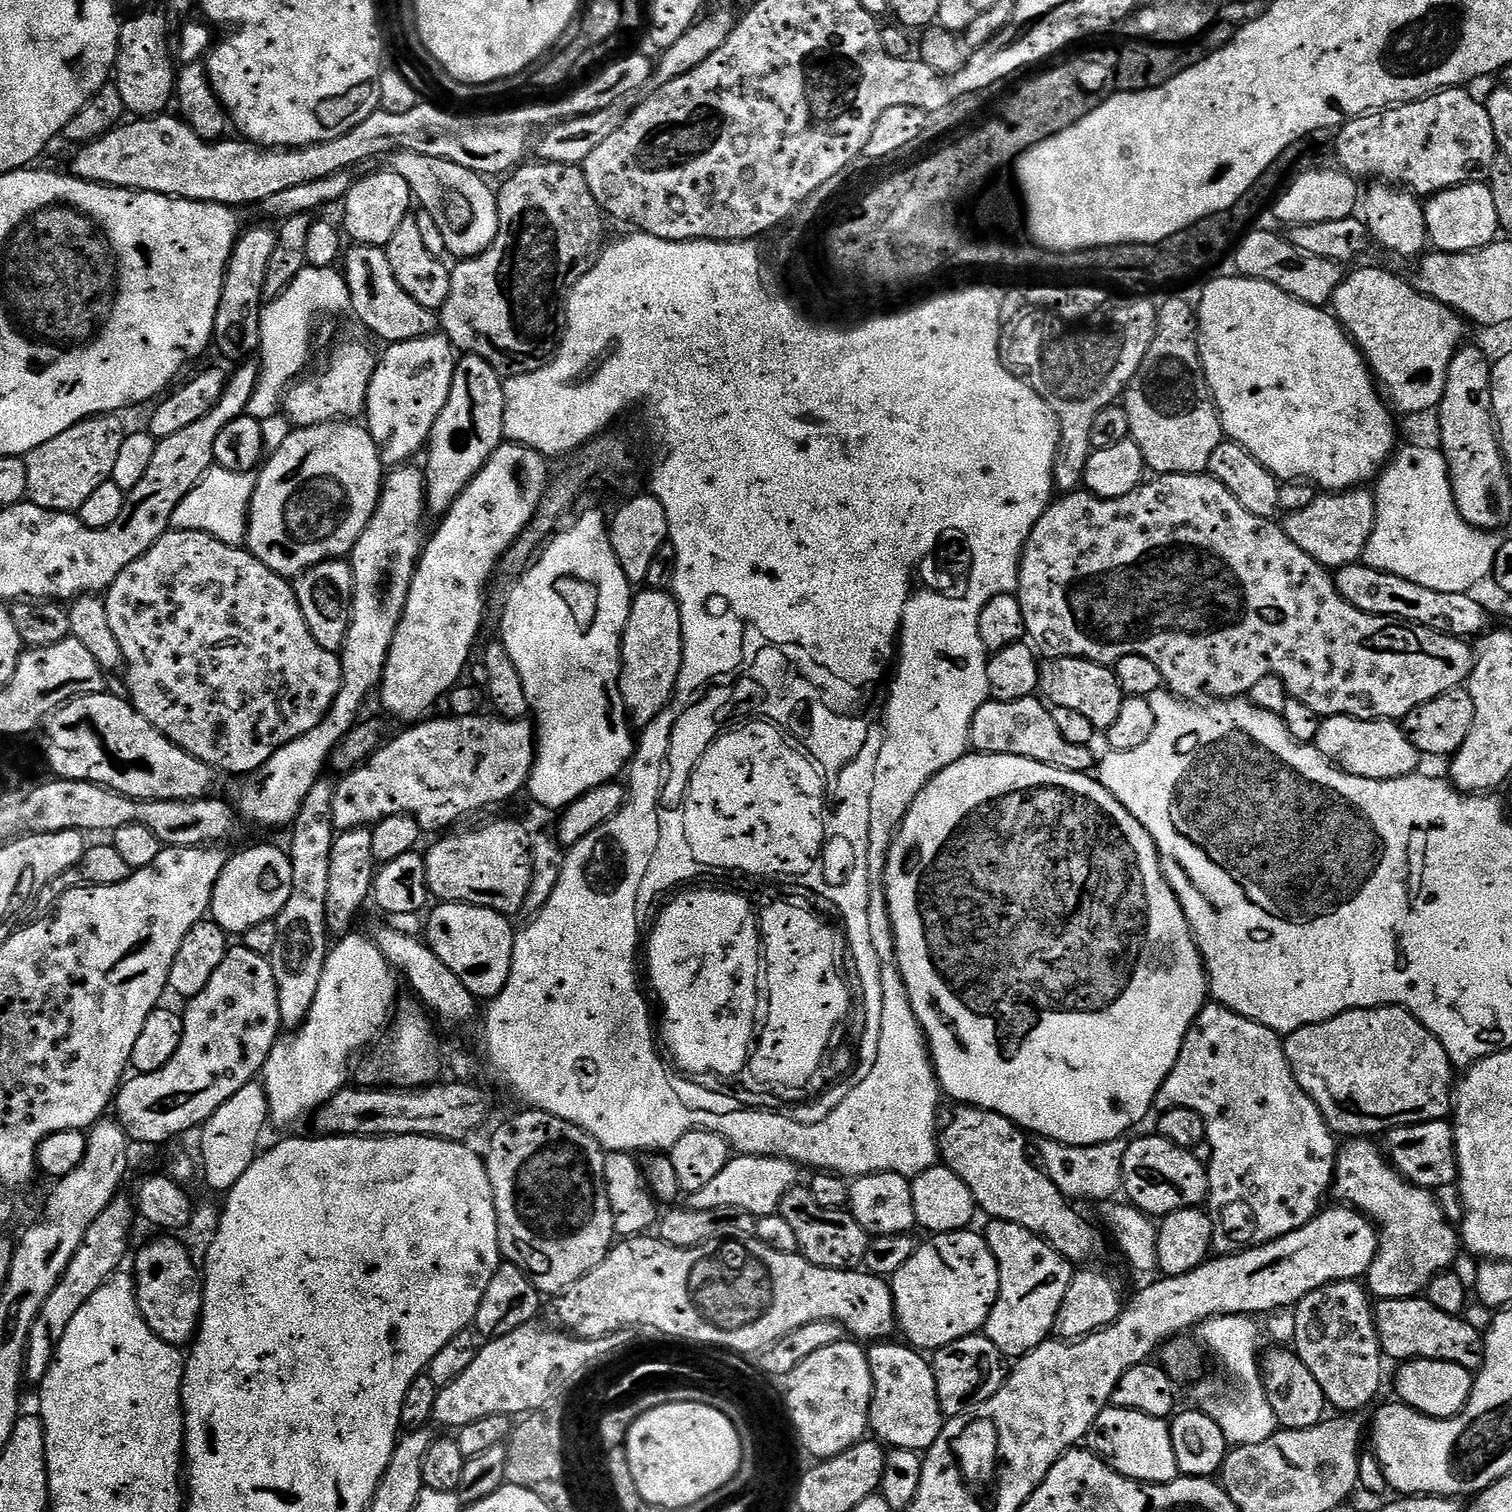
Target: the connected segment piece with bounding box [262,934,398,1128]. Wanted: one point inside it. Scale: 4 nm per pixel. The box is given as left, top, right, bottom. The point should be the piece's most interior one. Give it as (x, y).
(355, 997)

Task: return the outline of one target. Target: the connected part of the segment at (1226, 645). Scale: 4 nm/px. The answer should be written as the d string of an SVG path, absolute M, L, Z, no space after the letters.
M1160 474L1152 479L1156 480L1150 481L1151 479L1149 479L1147 482L1141 483L1140 487L1130 490L1130 494L1126 494L1122 498L1114 498L1113 500L1104 500L1101 496L1096 496L1093 492L1087 490L1077 490L1061 495L1059 498L1053 499L1052 503L1048 505L1048 508L1042 514L1042 518L1038 518L1034 530L1030 530L1030 538L1026 542L1024 554L1020 558L1020 587L1018 595L1020 597L1020 605L1022 606L1022 614L1026 618L1027 639L1031 641L1035 651L1041 657L1073 656L1074 658L1093 660L1099 664L1112 666L1115 665L1116 661L1126 658L1130 654L1138 654L1142 658L1150 658L1150 662L1154 662L1154 666L1158 666L1158 674L1162 674L1168 691L1179 696L1181 700L1191 700L1193 702L1215 702L1218 700L1244 698L1247 697L1250 689L1261 678L1277 676L1278 678L1282 678L1282 682L1286 686L1291 699L1298 702L1306 702L1306 706L1310 706L1310 710L1314 710L1321 718L1326 716L1353 716L1359 720L1391 720L1393 722L1403 721L1404 716L1410 714L1410 710L1422 706L1422 702L1430 702L1434 698L1446 694L1451 688L1461 687L1467 681L1468 675L1472 673L1474 648L1467 639L1459 636L1447 636L1441 632L1435 632L1432 628L1427 628L1424 624L1397 620L1395 616L1366 614L1362 610L1350 606L1350 602L1346 602L1338 594L1333 573L1329 569L1325 568L1324 565L1317 562L1314 558L1310 558L1310 554L1306 554L1306 550L1302 550L1302 546L1294 546L1294 542L1284 533L1283 527L1275 519L1267 520L1266 518L1258 518L1258 514L1250 514L1250 510L1246 510L1246 506L1242 506L1238 502L1238 498L1234 498L1234 494L1230 494L1230 490L1226 490L1226 486L1222 486L1222 482L1218 482L1213 476L1207 474L1174 474L1173 476Z

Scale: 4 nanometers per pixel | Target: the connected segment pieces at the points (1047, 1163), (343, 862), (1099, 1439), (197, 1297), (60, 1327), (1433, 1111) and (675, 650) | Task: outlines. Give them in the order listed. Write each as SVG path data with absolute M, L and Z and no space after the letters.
M1121 1138L1102 1142L1094 1146L1070 1146L1059 1144L1056 1140L1037 1139L1034 1152L1042 1165L1043 1171L1058 1186L1058 1190L1069 1201L1076 1200L1108 1200L1115 1192L1121 1191L1124 1182L1124 1159L1129 1141Z
M355 828L345 832L336 832L333 845L330 848L330 882L327 883L326 912L327 926L333 933L348 934L353 931L352 923L356 915L364 908L364 903L369 903L372 895L372 881L375 880L378 871L378 861L374 858L374 838L372 828Z
M1106 1407L1088 1431L1086 1444L1118 1474L1142 1484L1169 1484L1180 1476L1178 1458L1174 1458L1172 1425L1150 1414L1125 1408Z
M164 1238L148 1244L136 1256L136 1301L150 1330L168 1344L184 1346L195 1337L200 1327L204 1305L204 1278L192 1256L179 1244L179 1239Z
M127 1195L115 1196L90 1222L90 1230L82 1238L82 1246L74 1250L74 1258L70 1258L70 1266L66 1266L66 1274L58 1282L58 1286L50 1292L50 1298L42 1306L38 1318L34 1320L34 1326L28 1339L28 1349L24 1355L24 1378L29 1385L39 1386L46 1378L50 1366L54 1362L54 1354L58 1350L58 1342L62 1342L66 1335L66 1329L70 1326L74 1314L90 1302L90 1297L102 1286L111 1276L121 1271L120 1263L128 1252L128 1239L132 1236L132 1214L134 1216L134 1204Z
M1355 1008L1349 1012L1338 1014L1326 1022L1318 1022L1314 1026L1302 1026L1298 1031L1291 1034L1284 1040L1284 1053L1288 1059L1290 1070L1302 1086L1302 1090L1318 1106L1322 1118L1327 1122L1333 1133L1339 1134L1344 1138L1372 1138L1375 1132L1387 1134L1393 1128L1405 1128L1411 1124L1425 1124L1431 1120L1448 1120L1454 1112L1454 1065L1452 1059L1446 1054L1442 1042L1422 1022L1418 1022L1406 1011L1405 1008Z
M640 591L633 595L630 618L620 644L620 689L629 717L637 725L645 726L672 703L684 661L684 635L680 607L671 591Z

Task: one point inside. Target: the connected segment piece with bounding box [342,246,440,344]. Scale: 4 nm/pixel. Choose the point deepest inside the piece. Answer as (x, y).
(382, 305)

